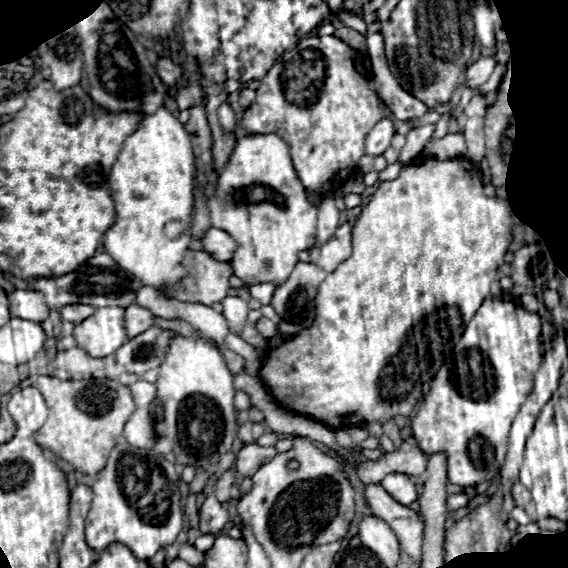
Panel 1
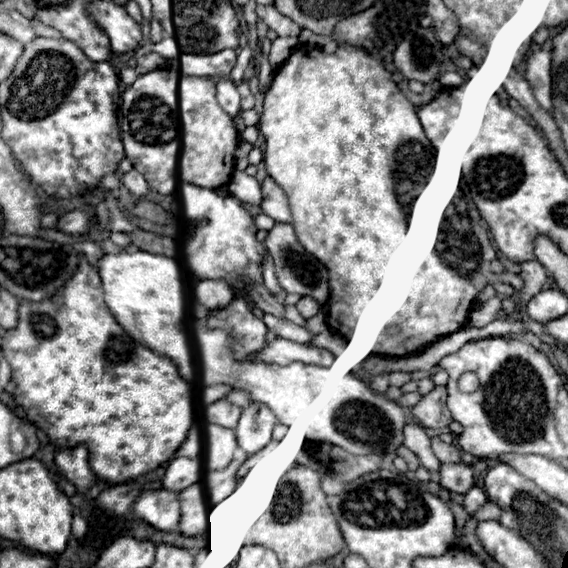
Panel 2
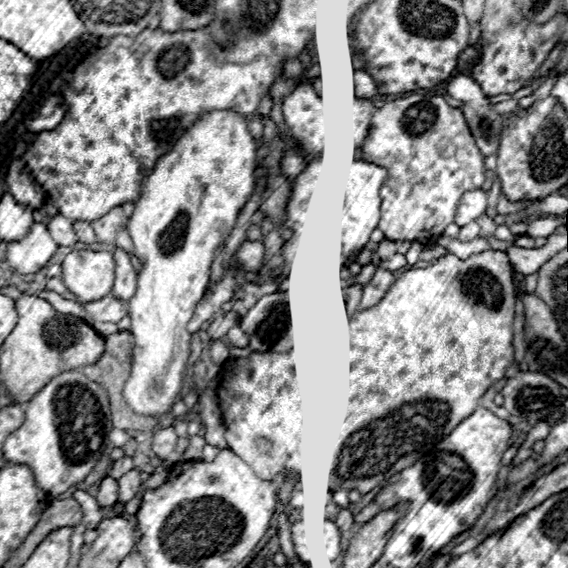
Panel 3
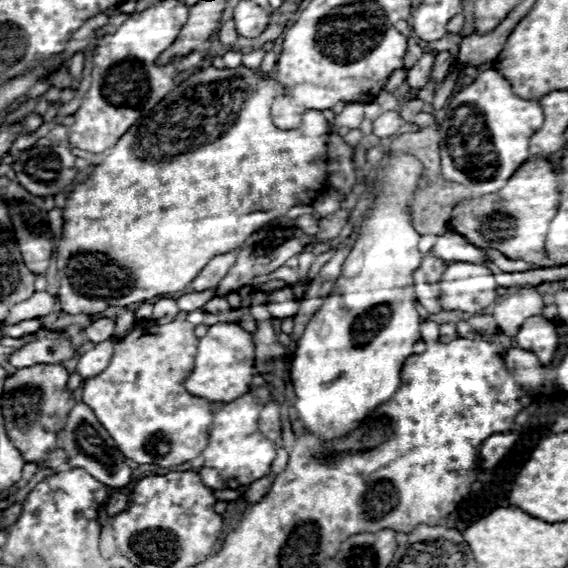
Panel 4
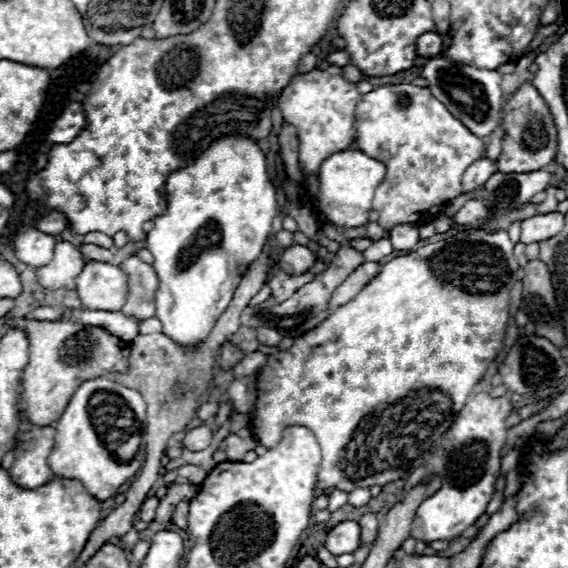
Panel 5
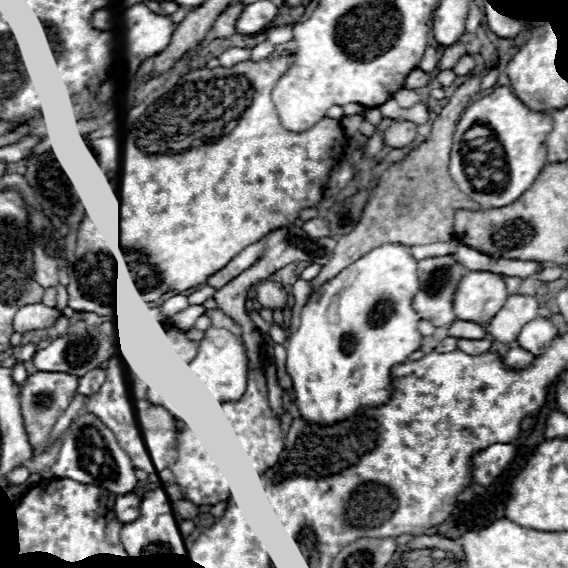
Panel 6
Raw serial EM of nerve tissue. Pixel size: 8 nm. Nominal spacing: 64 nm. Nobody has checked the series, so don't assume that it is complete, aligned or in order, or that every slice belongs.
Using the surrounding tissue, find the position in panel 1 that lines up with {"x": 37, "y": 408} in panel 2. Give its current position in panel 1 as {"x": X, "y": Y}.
{"x": 4, "y": 153}

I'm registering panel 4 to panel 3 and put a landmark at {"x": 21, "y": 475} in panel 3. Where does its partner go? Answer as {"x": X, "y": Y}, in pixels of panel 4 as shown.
{"x": 524, "y": 85}

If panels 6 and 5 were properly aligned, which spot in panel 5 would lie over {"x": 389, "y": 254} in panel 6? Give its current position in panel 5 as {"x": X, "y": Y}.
{"x": 185, "y": 320}

